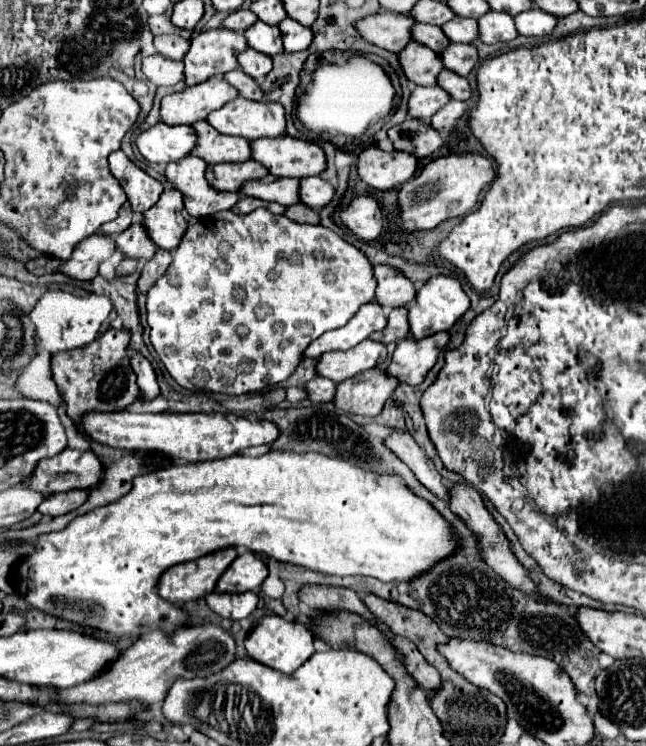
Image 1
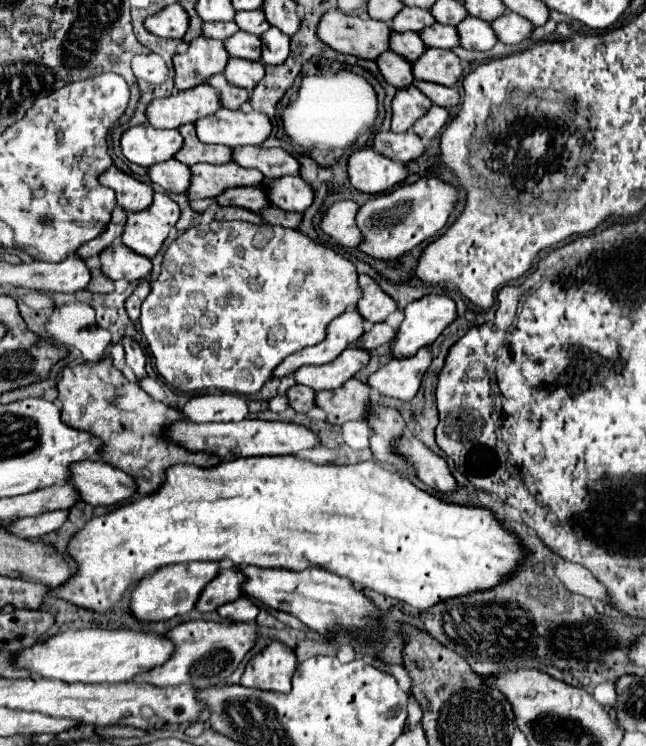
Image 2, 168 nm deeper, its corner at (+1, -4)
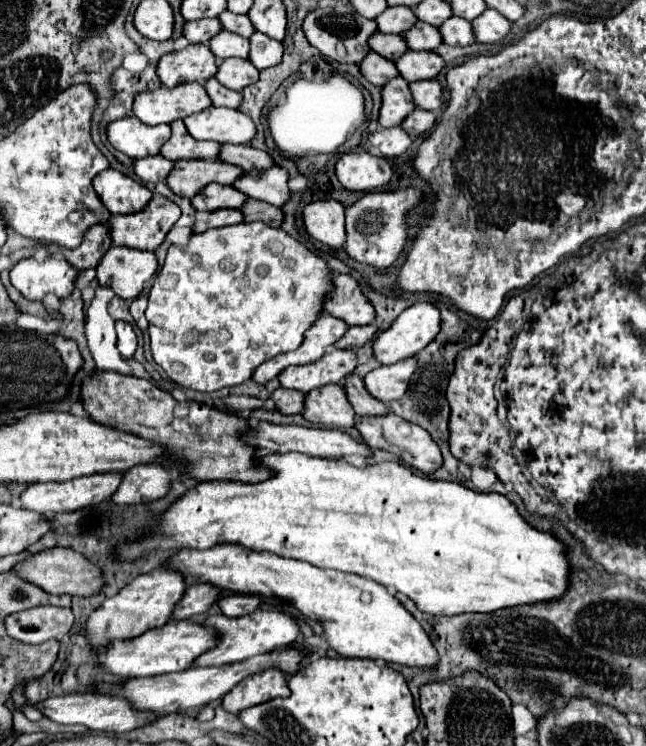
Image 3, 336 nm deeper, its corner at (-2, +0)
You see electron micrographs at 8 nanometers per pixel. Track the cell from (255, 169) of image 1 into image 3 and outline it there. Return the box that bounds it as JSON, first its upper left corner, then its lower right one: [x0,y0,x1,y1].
[167,160,243,198]

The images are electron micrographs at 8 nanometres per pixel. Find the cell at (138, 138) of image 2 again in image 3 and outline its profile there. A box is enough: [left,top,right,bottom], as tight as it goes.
[107,116,169,160]

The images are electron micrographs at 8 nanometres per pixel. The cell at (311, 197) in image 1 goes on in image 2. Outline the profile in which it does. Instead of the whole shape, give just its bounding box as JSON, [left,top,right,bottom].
[262,176,314,212]

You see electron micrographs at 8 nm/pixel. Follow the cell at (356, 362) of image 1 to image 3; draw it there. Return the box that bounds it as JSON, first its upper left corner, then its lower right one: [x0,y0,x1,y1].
[279,350,357,392]

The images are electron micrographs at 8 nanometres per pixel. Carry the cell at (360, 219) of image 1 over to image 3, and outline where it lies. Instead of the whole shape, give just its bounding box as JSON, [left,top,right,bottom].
[303,200,345,248]

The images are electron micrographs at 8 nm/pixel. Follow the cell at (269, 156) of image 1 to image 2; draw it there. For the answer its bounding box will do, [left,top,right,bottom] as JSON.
[232,146,300,178]

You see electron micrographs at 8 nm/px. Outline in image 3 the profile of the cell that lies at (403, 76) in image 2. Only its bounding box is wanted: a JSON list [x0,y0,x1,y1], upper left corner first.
[361,52,397,86]

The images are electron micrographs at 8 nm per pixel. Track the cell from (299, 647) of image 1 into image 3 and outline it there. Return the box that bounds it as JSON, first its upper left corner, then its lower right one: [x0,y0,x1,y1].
[223,668,289,714]

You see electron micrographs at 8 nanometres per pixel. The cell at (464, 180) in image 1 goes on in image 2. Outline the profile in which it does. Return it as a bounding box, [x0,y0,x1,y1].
[356,176,456,260]

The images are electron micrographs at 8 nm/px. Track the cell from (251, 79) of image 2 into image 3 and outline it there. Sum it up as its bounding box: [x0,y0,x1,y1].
[215,60,259,90]

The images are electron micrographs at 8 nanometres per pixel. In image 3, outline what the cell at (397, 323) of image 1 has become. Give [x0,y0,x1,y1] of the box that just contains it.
[335,324,379,348]

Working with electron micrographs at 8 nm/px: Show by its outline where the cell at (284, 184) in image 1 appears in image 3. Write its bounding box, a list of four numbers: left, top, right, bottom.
[191,184,247,212]

